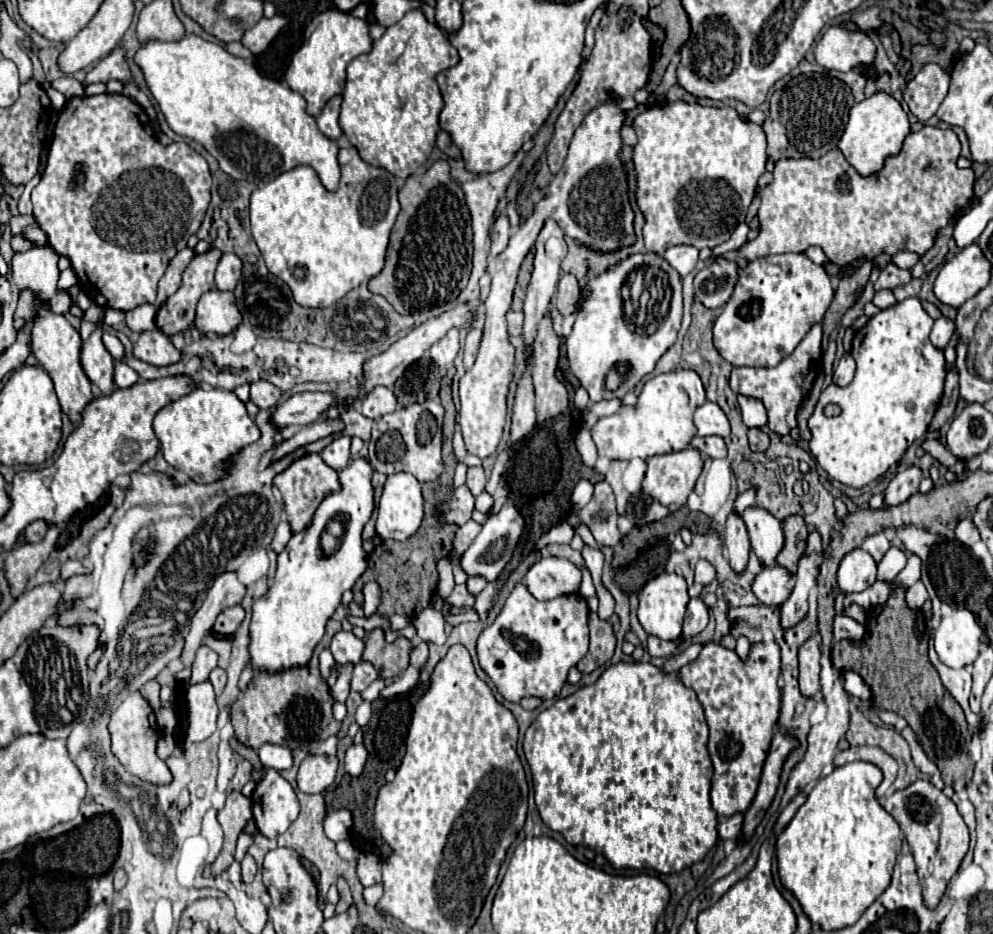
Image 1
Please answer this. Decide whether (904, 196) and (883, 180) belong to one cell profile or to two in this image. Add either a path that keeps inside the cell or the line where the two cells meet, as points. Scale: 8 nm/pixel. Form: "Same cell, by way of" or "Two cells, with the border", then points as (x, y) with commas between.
Same cell, by way of (897, 194)

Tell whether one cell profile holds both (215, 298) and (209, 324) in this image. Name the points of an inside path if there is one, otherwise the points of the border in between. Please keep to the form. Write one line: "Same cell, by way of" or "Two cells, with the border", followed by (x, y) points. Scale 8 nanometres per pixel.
Same cell, by way of (217, 311)

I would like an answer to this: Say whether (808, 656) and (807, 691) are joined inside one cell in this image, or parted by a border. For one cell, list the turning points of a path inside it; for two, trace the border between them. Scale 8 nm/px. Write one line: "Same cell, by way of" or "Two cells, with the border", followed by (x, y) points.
Same cell, by way of (805, 671)

